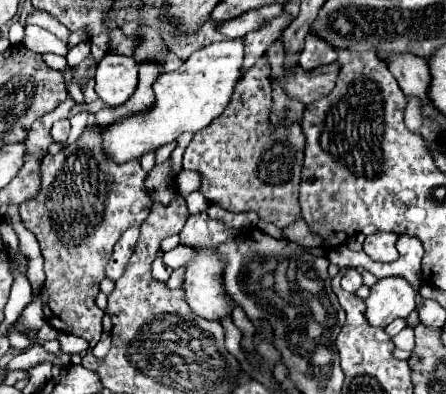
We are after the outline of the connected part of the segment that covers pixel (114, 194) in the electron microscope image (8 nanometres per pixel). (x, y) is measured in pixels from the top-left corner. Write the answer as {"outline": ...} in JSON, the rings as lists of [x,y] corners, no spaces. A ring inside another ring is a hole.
{"outline":[[[140,63],[136,93],[120,107],[98,111],[98,127],[84,131],[76,141],[76,145],[84,149],[76,155],[84,159],[66,159],[64,151],[46,155],[42,161],[42,193],[34,201],[20,205],[22,223],[36,235],[44,257],[46,283],[42,287],[42,301],[46,323],[58,331],[84,337],[90,347],[94,347],[102,335],[104,311],[96,307],[96,295],[100,293],[100,281],[106,277],[104,267],[112,257],[112,247],[128,227],[140,227],[152,207],[146,189],[146,173],[140,163],[128,161],[126,165],[116,165],[106,159],[106,155],[102,155],[100,131],[116,119],[148,109],[154,103],[152,83],[160,71],[156,63]],[[94,161],[98,169],[94,169]]]}

